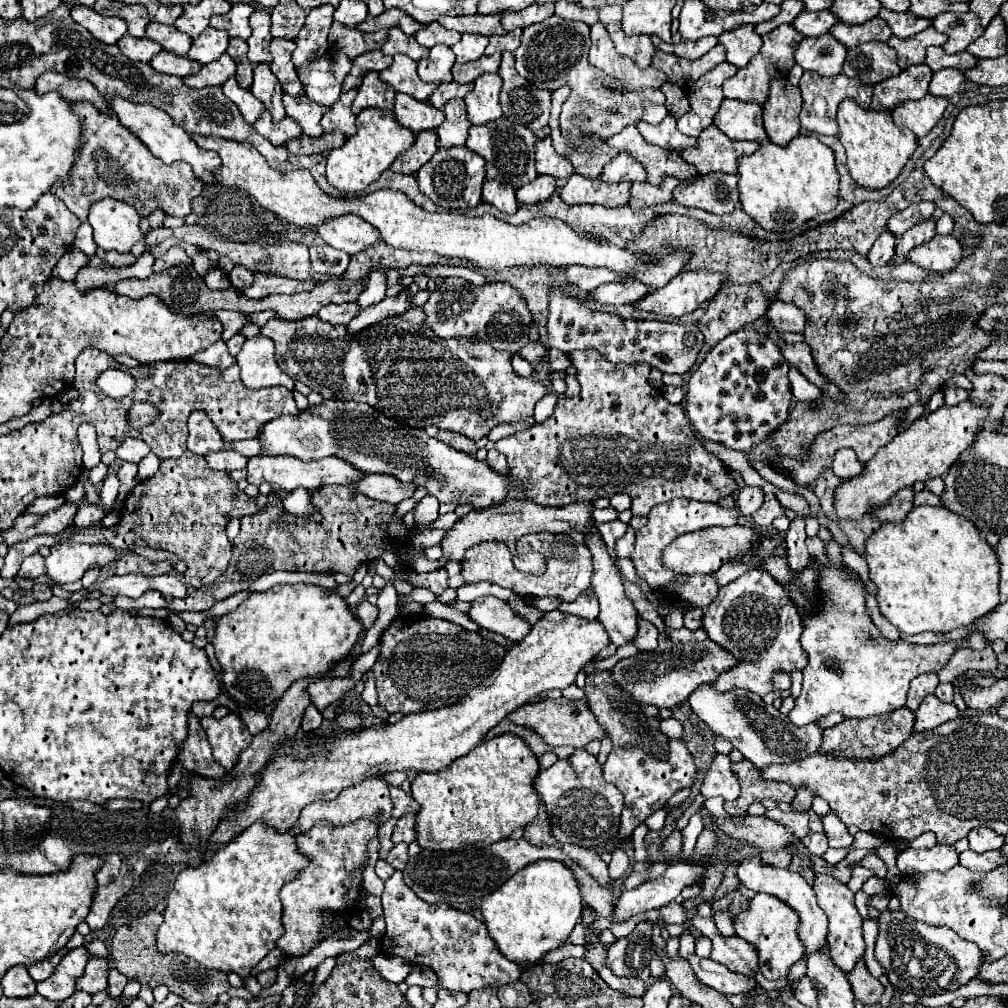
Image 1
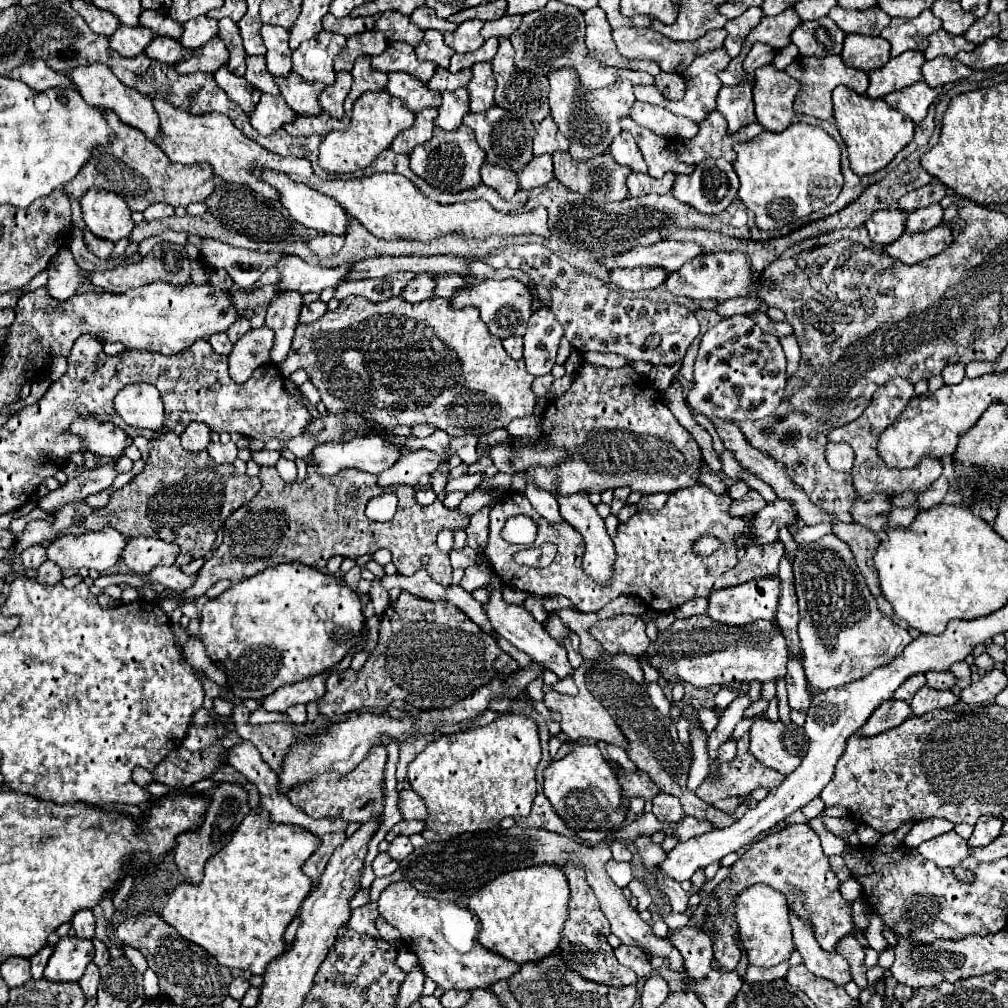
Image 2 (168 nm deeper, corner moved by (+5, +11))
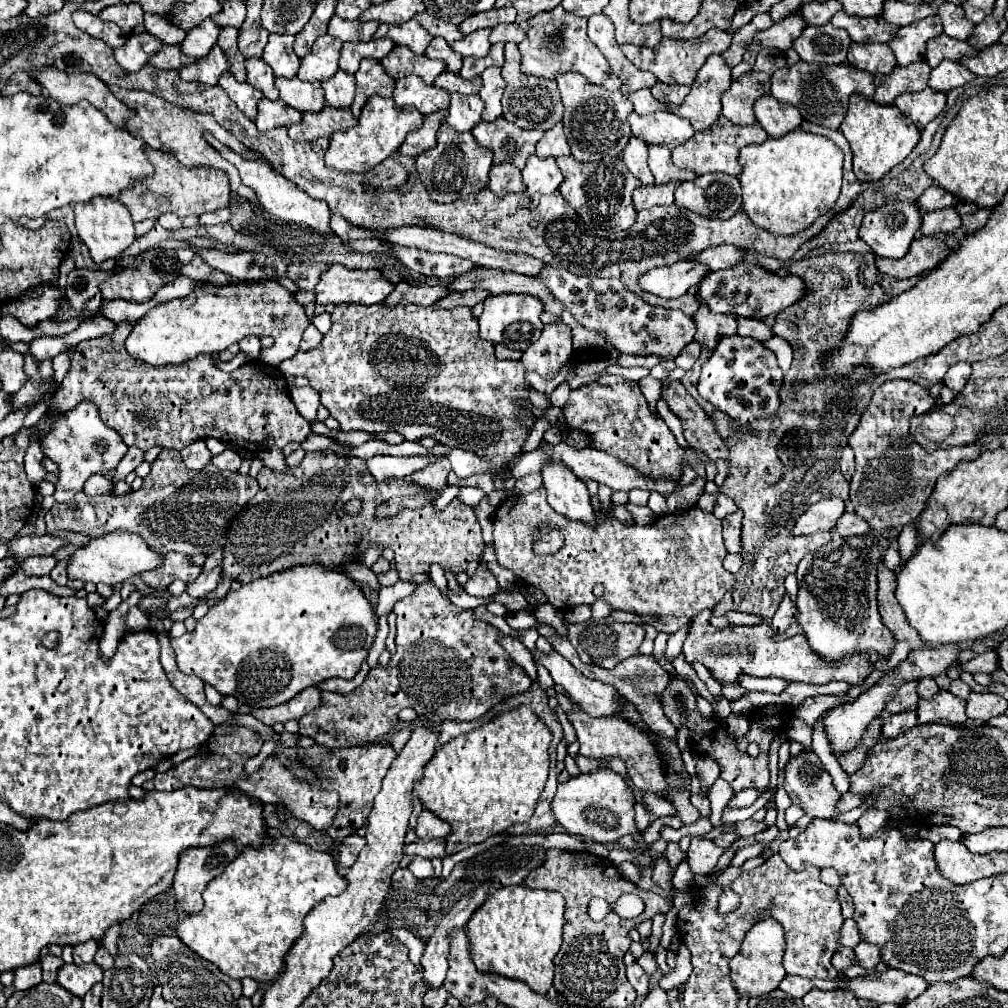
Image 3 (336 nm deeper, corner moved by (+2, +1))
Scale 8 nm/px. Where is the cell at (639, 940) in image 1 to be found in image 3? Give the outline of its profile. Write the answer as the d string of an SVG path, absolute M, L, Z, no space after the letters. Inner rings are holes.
M637 962L627 966L627 980L631 982L631 986L639 996L645 996L649 992L649 976Z

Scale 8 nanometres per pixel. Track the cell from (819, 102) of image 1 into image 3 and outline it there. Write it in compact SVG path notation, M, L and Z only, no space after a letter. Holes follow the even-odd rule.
M799 60L795 66L781 68L771 76L771 96L773 98L777 98L779 102L789 102L797 106L805 120L825 126L825 128L841 126L851 94L873 98L873 92L875 92L873 76L867 72L859 72L851 68L849 64L827 66L827 64L807 64Z

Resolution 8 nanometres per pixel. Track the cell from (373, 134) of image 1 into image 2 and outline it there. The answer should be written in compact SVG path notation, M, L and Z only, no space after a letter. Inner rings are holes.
M386 90L382 92L368 92L362 94L352 110L350 126L344 132L330 132L322 144L320 144L320 156L318 162L324 170L332 174L344 174L344 172L356 172L370 166L370 162L386 148L390 148L394 136L400 130L406 130L414 124L414 112L410 112L402 102L394 96L390 96Z

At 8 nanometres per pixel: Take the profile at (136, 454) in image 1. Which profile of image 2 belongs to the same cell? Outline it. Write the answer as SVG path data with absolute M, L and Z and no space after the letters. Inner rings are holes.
M76 418L72 424L70 424L70 434L78 436L84 444L86 444L86 450L92 452L94 456L100 456L100 458L118 458L122 452L124 452L124 446L126 446L126 434L114 426L112 422L98 422L96 418Z

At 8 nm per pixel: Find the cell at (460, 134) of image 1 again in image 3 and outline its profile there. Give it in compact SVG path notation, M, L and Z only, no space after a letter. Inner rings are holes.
M451 94L451 106L447 110L445 124L457 132L473 130L481 122L483 102L479 96L459 96Z

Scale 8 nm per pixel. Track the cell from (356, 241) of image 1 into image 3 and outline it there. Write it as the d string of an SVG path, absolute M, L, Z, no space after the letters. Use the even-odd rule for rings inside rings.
M217 142L215 144L217 152L229 160L237 170L239 170L239 176L241 176L241 182L249 188L253 188L257 192L257 198L259 202L263 204L263 208L281 218L281 220L287 220L287 222L297 222L297 224L303 224L303 226L309 226L321 234L327 234L327 236L335 236L335 232L331 230L329 222L331 222L331 210L327 206L325 200L317 200L317 198L311 198L309 194L305 194L301 188L297 188L291 180L287 180L285 176L281 176L279 172L275 172L269 164L265 162L251 162L251 160L243 160L239 154L235 154L231 148L227 148L225 144Z

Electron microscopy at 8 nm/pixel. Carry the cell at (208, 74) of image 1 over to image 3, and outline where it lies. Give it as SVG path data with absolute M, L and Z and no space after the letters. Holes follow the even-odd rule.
M213 46L205 58L201 58L189 66L183 66L179 70L181 80L185 80L185 82L203 82L203 84L211 84L211 86L215 86L219 76L225 72L229 72L229 60L219 46Z

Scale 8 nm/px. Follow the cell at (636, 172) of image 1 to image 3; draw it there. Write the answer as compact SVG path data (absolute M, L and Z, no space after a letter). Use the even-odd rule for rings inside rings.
M635 136L629 140L627 148L623 150L623 162L643 184L653 184L653 176L647 166L647 144L643 140Z

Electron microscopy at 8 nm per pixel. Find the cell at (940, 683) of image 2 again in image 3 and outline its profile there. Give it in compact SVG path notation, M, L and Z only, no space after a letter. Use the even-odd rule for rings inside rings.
M923 678L919 680L919 696L921 698L933 698L939 694L939 686L933 678Z

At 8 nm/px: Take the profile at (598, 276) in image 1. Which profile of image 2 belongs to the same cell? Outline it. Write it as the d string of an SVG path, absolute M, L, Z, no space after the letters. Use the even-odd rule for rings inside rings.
M664 240L652 246L636 246L620 256L612 256L602 260L602 264L610 270L614 268L638 268L638 266L660 266L670 270L678 270L688 260L700 256L704 248L696 242L676 242Z

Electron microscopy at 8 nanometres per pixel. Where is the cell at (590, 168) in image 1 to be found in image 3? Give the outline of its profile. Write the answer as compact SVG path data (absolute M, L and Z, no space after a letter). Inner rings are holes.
M575 72L559 74L555 80L559 84L561 104L565 108L565 114L563 114L565 136L575 160L593 162L593 160L619 156L631 138L631 130L627 122L627 116L633 110L631 100L621 90L605 92L603 86L591 84L581 74L575 74Z

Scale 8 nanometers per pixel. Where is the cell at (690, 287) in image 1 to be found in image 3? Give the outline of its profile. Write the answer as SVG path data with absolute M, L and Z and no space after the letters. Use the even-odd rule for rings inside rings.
M743 260L735 264L733 268L727 270L717 270L717 272L707 272L703 280L699 282L697 290L697 300L707 304L707 308L715 314L737 314L745 318L757 318L763 320L769 314L777 314L783 308L791 306L799 296L803 296L805 284L797 276L777 276L755 262Z

